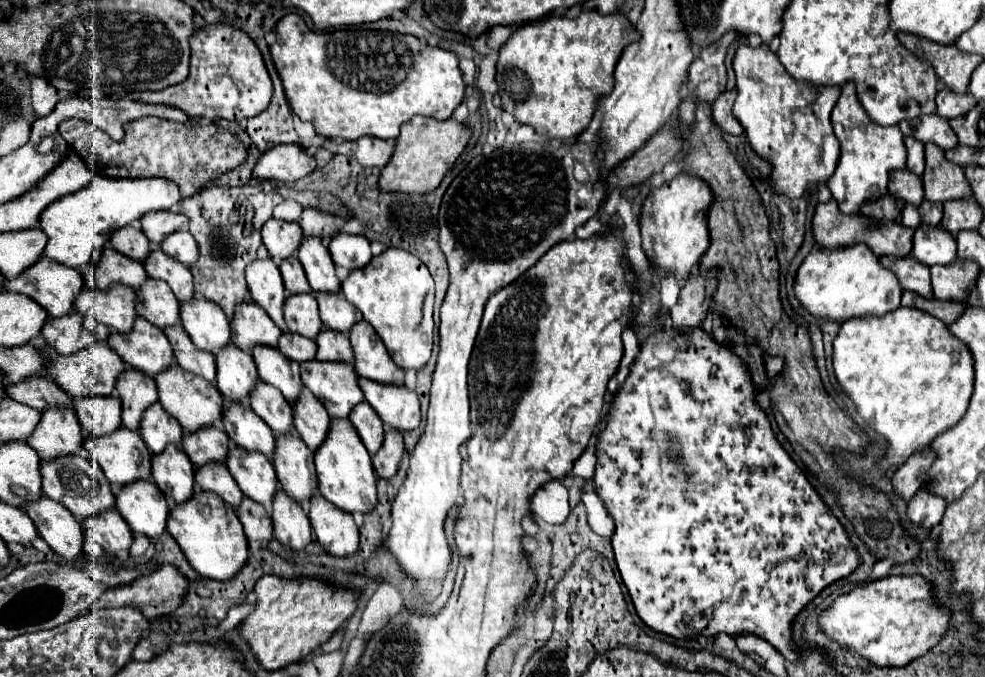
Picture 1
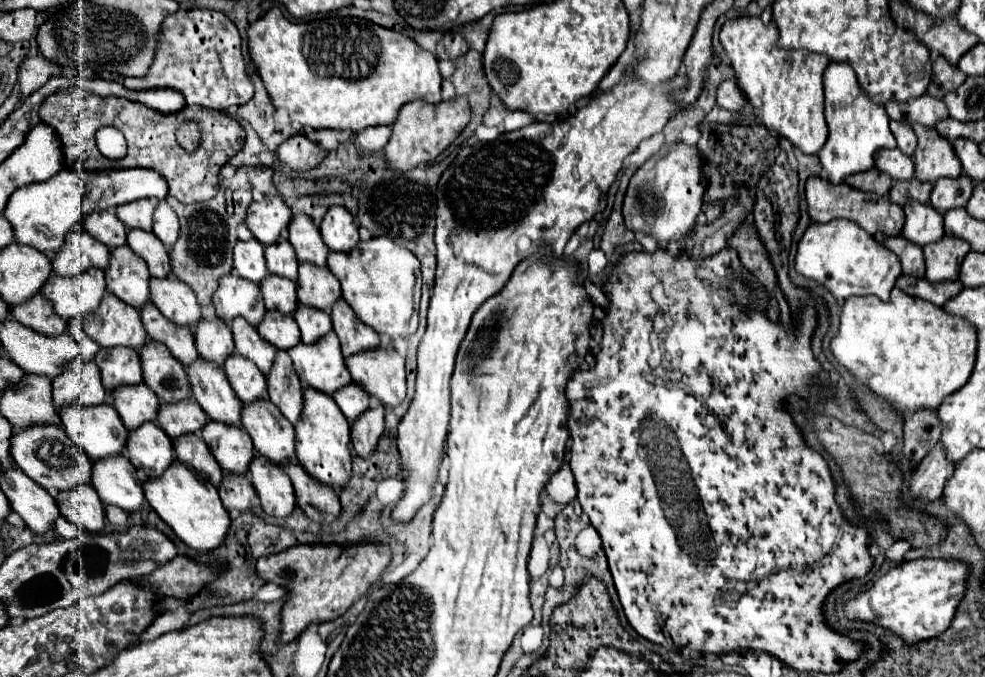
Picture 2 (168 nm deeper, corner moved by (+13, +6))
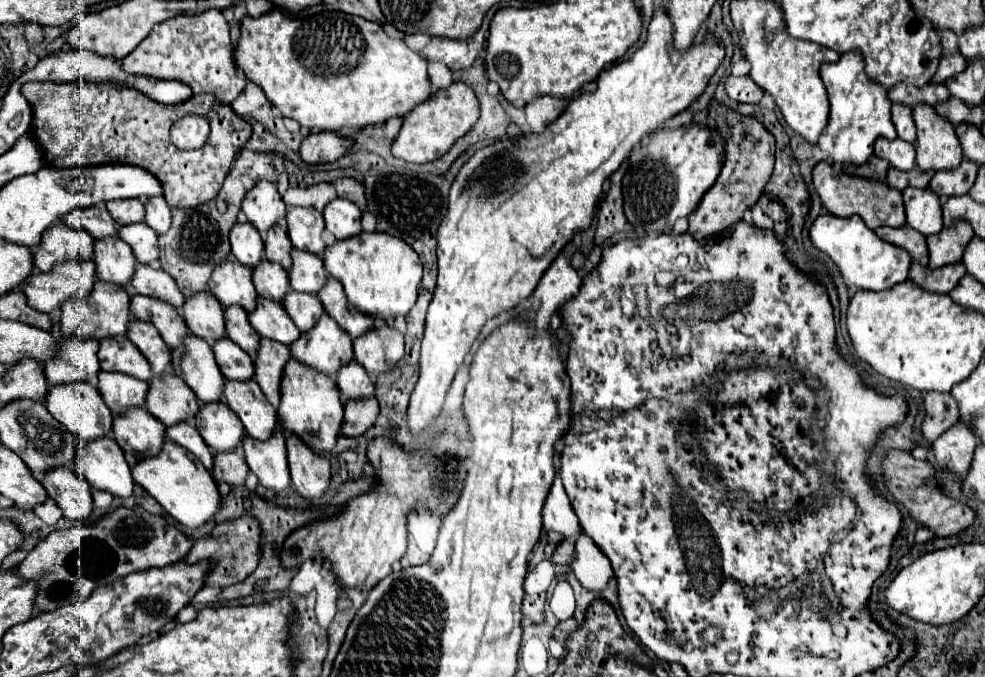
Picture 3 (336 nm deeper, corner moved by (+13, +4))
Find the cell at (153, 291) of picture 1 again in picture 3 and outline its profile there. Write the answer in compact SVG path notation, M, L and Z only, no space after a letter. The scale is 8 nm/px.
M108 237L96 241L96 277L106 283L128 287L136 269L136 257L120 237Z

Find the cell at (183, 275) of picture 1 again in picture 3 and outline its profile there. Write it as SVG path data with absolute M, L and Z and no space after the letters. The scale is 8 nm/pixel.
M146 223L120 227L118 235L122 241L126 241L132 247L132 251L140 263L154 265L158 261L158 255L160 255L158 235Z

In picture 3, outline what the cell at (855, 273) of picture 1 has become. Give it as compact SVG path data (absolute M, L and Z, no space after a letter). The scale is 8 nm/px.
M820 215L810 227L810 241L814 249L826 253L838 265L846 287L856 287L862 291L888 291L908 279L910 255L904 249L876 237L872 229L866 229L862 217L842 219L834 215Z

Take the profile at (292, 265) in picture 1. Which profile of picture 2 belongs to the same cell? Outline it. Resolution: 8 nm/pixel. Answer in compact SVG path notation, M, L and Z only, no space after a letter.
M284 235L278 237L278 243L266 247L264 253L266 253L266 265L268 265L270 273L296 281L298 259L294 255L294 247L290 245L290 241Z

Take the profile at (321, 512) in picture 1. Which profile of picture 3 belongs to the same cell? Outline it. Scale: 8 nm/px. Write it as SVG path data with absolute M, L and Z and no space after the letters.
M290 435L286 439L286 449L294 489L308 499L322 497L330 487L330 463L322 461L322 457L314 457L302 441Z

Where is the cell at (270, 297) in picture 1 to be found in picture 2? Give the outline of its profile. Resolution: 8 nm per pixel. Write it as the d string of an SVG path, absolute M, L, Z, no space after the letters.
M250 237L248 241L238 241L234 245L234 271L254 283L260 283L268 275L264 247L258 239Z

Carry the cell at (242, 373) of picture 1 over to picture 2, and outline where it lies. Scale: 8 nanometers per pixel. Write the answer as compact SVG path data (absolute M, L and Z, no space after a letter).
M202 319L196 327L196 349L200 357L214 361L218 365L224 365L226 357L234 353L234 341L232 341L232 331L222 319Z

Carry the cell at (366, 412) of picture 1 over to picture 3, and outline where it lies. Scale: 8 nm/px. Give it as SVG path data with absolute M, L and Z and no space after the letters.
M352 361L342 373L336 377L336 385L344 397L344 401L356 401L362 397L372 397L374 395L374 383L368 377L368 373L358 367L356 361Z

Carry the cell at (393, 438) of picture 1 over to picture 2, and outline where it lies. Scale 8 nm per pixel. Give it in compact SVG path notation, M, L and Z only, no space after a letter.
M376 405L370 411L366 411L366 415L358 419L358 423L352 423L350 427L354 451L362 457L370 457L378 445L378 439L382 437L382 431L384 431L384 407Z

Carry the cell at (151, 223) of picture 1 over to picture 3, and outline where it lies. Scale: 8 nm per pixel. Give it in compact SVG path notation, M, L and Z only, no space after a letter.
M130 199L130 201L110 201L106 203L106 209L114 217L114 221L124 227L132 223L142 223L146 217L146 207L142 199Z

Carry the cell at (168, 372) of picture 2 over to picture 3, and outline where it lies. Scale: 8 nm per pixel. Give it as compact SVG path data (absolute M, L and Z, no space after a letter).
M132 321L130 333L126 333L126 337L142 351L142 355L148 359L156 377L162 377L168 371L168 367L172 367L170 347L162 341L162 337L160 337L158 329L154 329L154 325L146 325L142 321Z

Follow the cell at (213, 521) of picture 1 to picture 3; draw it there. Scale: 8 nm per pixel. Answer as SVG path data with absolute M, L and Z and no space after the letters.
M166 439L166 445L158 457L146 457L146 461L140 459L132 469L132 477L148 495L152 495L162 505L170 517L188 529L206 525L222 507L222 497L214 485L212 475L204 469L202 463L196 461L196 457L190 457L190 453L178 449L178 445L174 445L170 439Z

